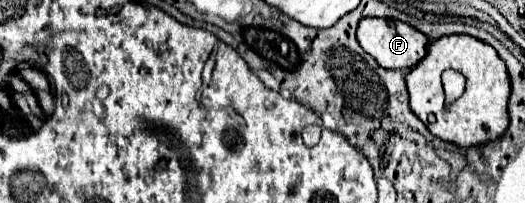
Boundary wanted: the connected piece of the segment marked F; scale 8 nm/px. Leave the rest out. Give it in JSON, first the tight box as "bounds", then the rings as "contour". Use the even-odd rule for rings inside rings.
{"bounds":[358,19,430,69],"contour":[[[362,19],[358,25],[358,41],[360,47],[370,53],[380,67],[384,69],[412,69],[424,55],[430,39],[408,23],[394,19]]]}

